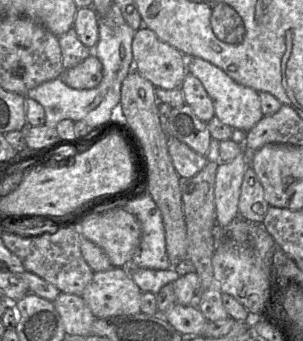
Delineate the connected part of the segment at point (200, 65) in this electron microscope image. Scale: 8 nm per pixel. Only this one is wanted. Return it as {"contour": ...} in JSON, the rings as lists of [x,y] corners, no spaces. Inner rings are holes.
{"contour":[[[188,57],[187,72],[192,73],[203,84],[213,102],[215,116],[234,130],[248,132],[264,116],[259,92],[238,84],[219,67],[199,57]]]}

